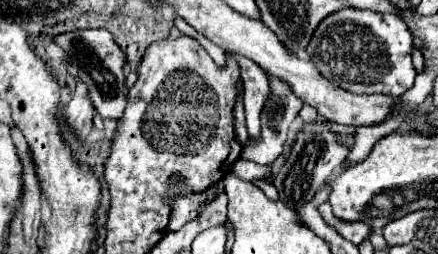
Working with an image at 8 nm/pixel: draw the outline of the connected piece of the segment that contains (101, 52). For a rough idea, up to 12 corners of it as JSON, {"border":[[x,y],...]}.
{"border":[[76,30],[56,44],[78,66],[96,112],[120,120],[126,54],[108,30]]}

